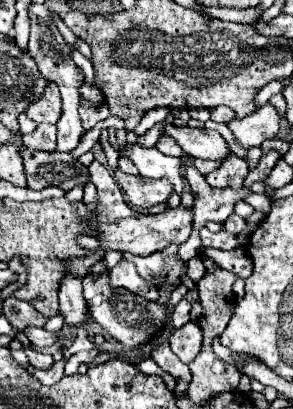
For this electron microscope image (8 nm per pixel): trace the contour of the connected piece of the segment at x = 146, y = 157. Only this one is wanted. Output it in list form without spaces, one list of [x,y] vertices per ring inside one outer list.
[[[126,144],[126,148],[120,150],[120,152],[138,166],[138,170],[140,170],[142,176],[170,180],[170,184],[174,186],[174,190],[178,192],[178,196],[182,196],[186,190],[190,194],[194,194],[190,188],[186,188],[188,182],[184,180],[180,158],[166,156],[166,154],[158,152],[156,148],[142,148],[138,144],[134,144],[134,146]]]

